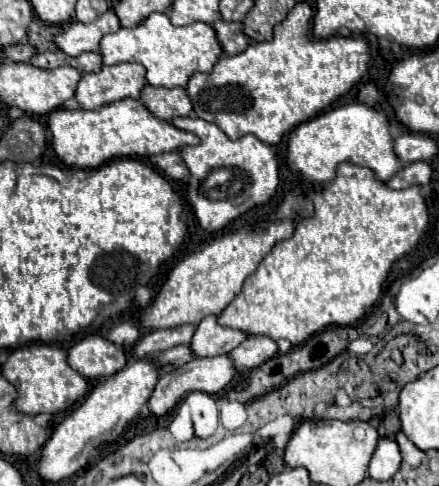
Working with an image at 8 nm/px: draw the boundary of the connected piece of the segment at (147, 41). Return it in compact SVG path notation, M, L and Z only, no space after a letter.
M151 14L137 28L121 28L101 40L101 56L105 66L121 62L139 62L147 68L147 82L163 88L185 88L195 72L211 72L223 58L223 48L211 24L195 22L189 26L173 26L167 14Z

